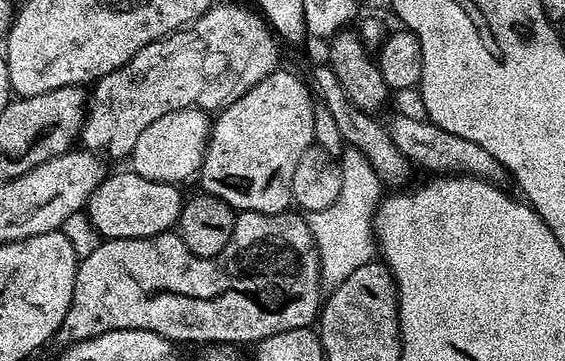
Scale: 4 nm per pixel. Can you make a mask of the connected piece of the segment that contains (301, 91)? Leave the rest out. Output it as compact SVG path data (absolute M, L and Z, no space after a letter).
M278 69L263 77L263 81L259 81L259 85L251 88L246 95L239 97L231 105L222 107L216 118L212 120L205 160L199 172L200 190L206 195L214 195L227 201L227 205L231 205L238 213L254 211L264 215L278 215L280 211L290 210L294 202L292 177L295 165L298 164L303 151L314 144L312 133L314 102L314 96L306 80L304 83L299 76Z

